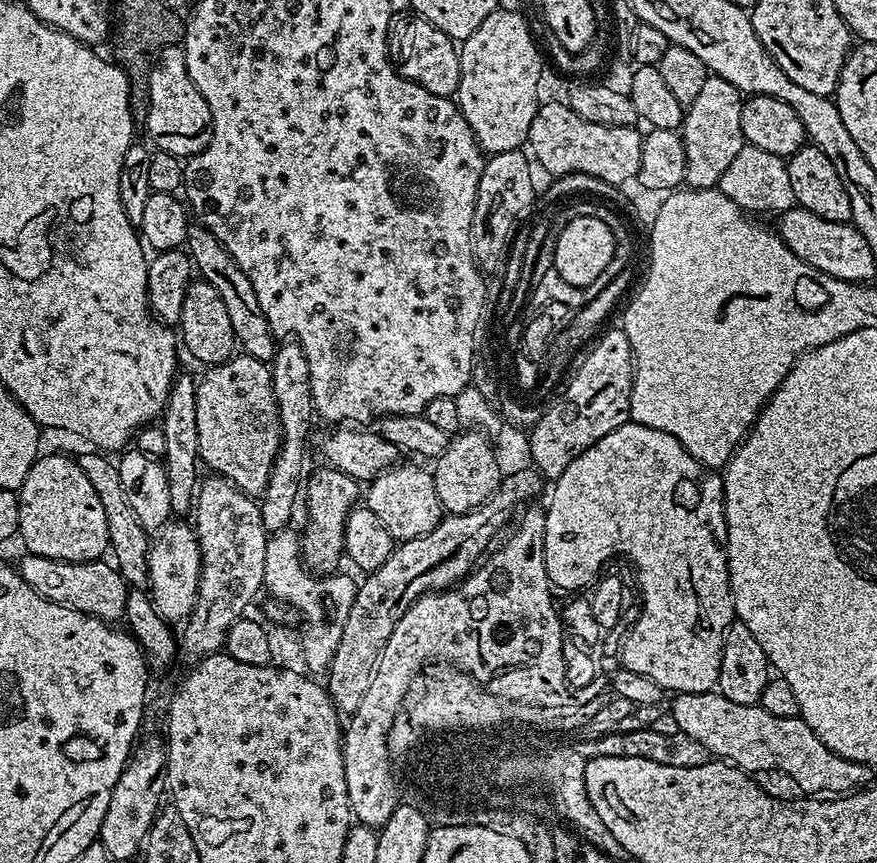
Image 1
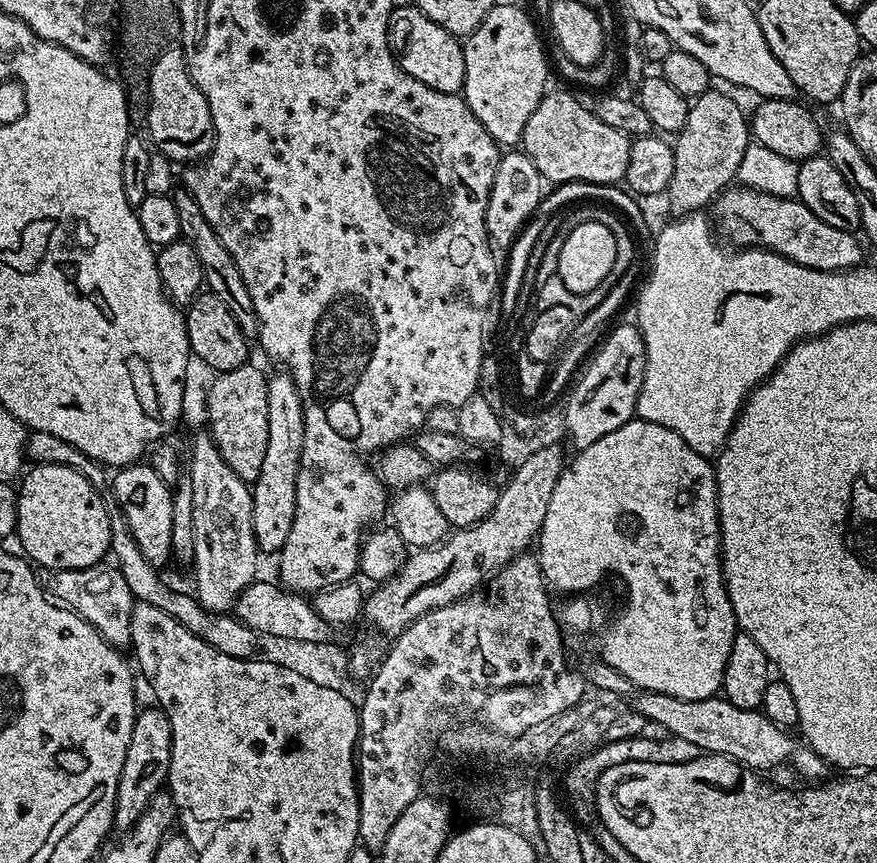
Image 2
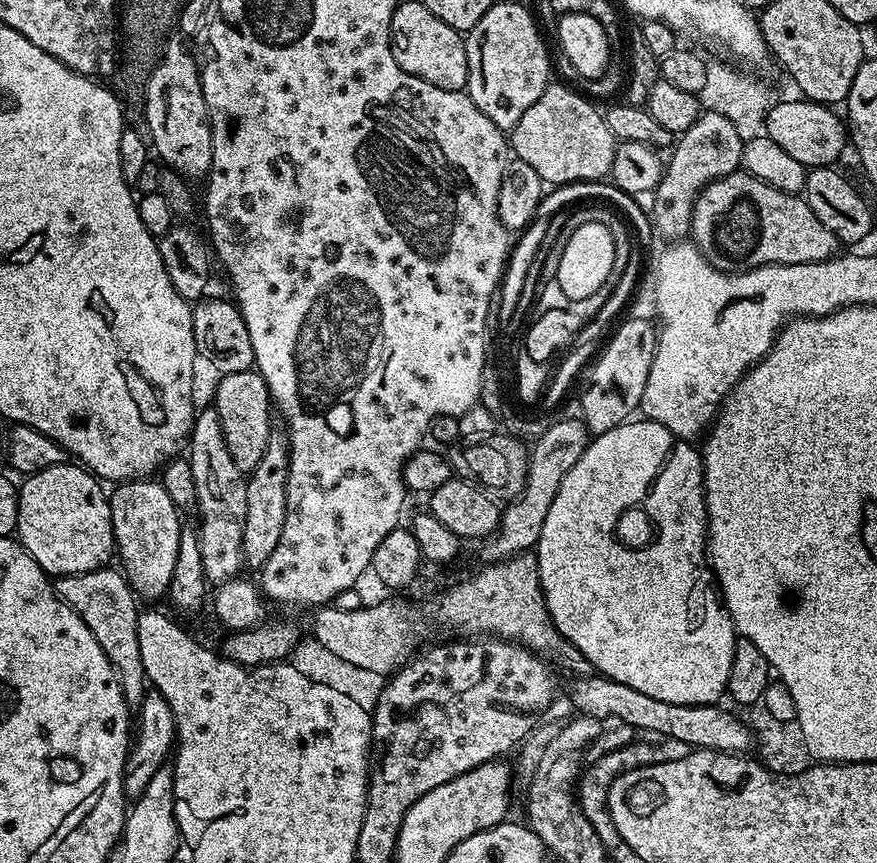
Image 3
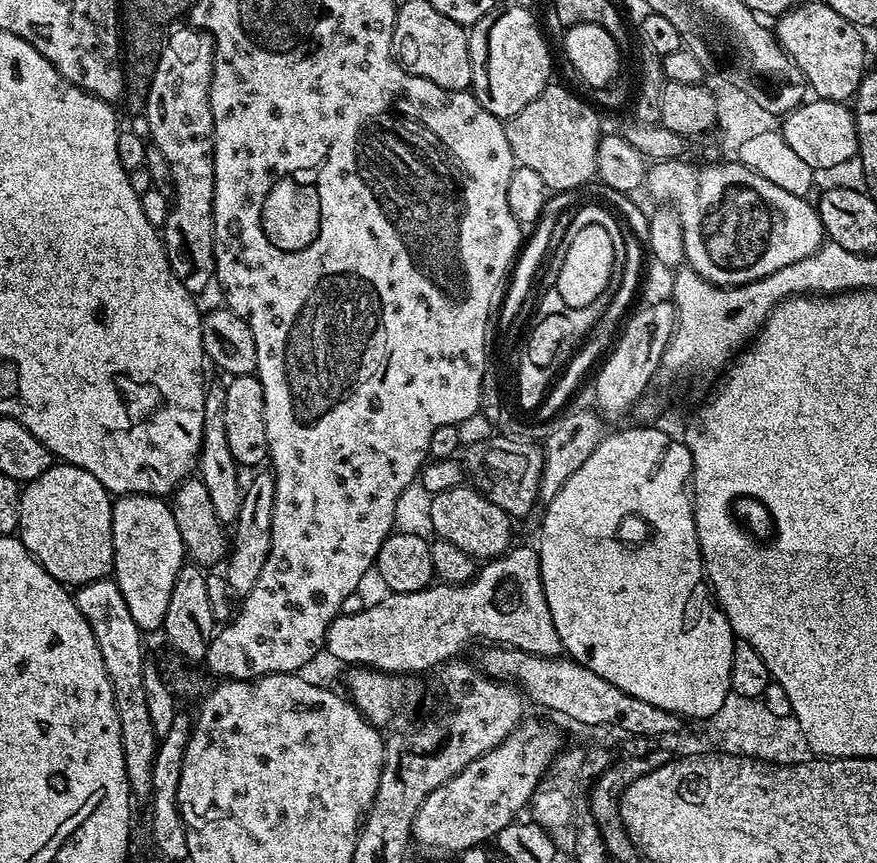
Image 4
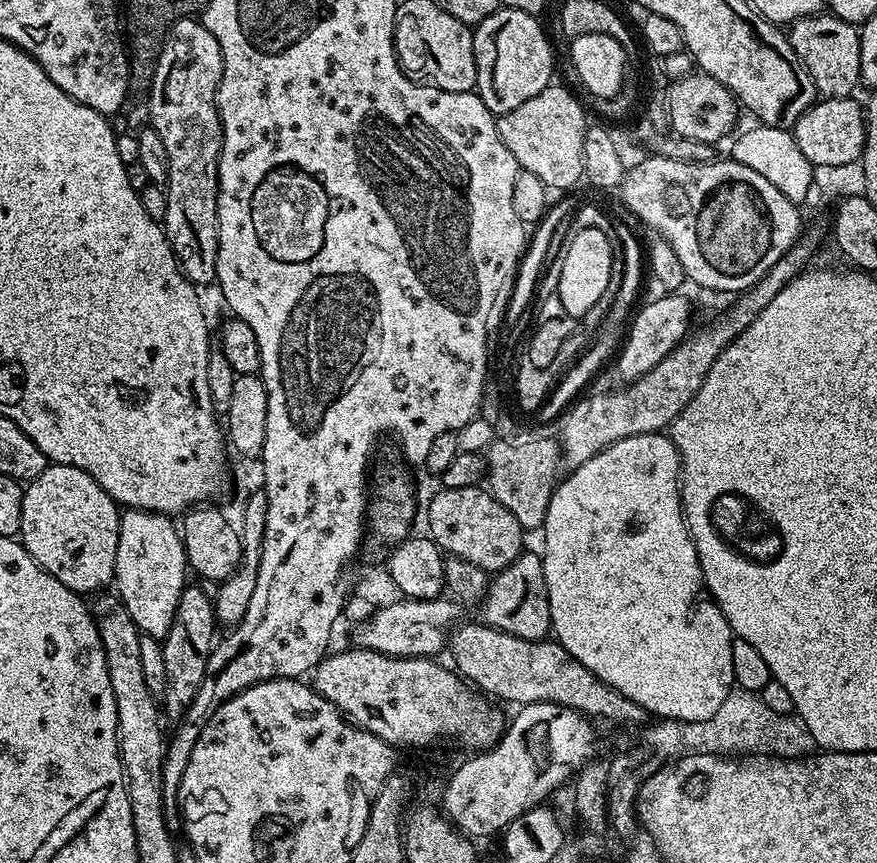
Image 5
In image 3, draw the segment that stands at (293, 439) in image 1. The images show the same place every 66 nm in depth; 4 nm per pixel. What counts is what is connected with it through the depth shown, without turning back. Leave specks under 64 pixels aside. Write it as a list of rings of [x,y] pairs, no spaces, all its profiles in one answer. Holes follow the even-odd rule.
[[[273,430],[268,436],[268,445],[252,471],[246,476],[246,527],[242,534],[242,554],[244,563],[250,569],[263,569],[264,563],[274,554],[278,542],[282,538],[282,526],[286,526],[286,482],[288,481],[288,437],[283,431]]]

